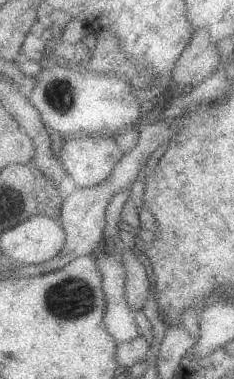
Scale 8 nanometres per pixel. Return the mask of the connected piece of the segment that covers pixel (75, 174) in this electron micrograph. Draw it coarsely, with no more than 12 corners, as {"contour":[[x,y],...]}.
{"contour":[[112,138],[63,141],[71,187],[102,183],[122,154]]}

